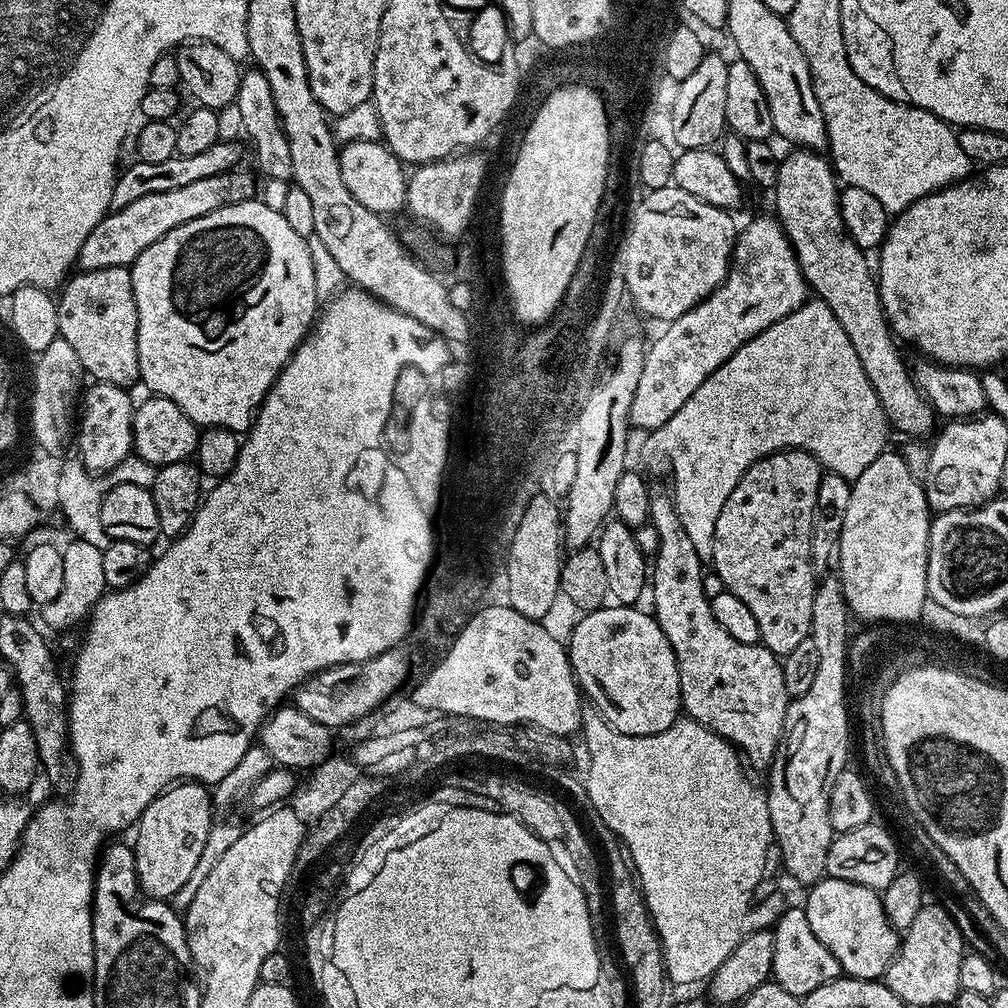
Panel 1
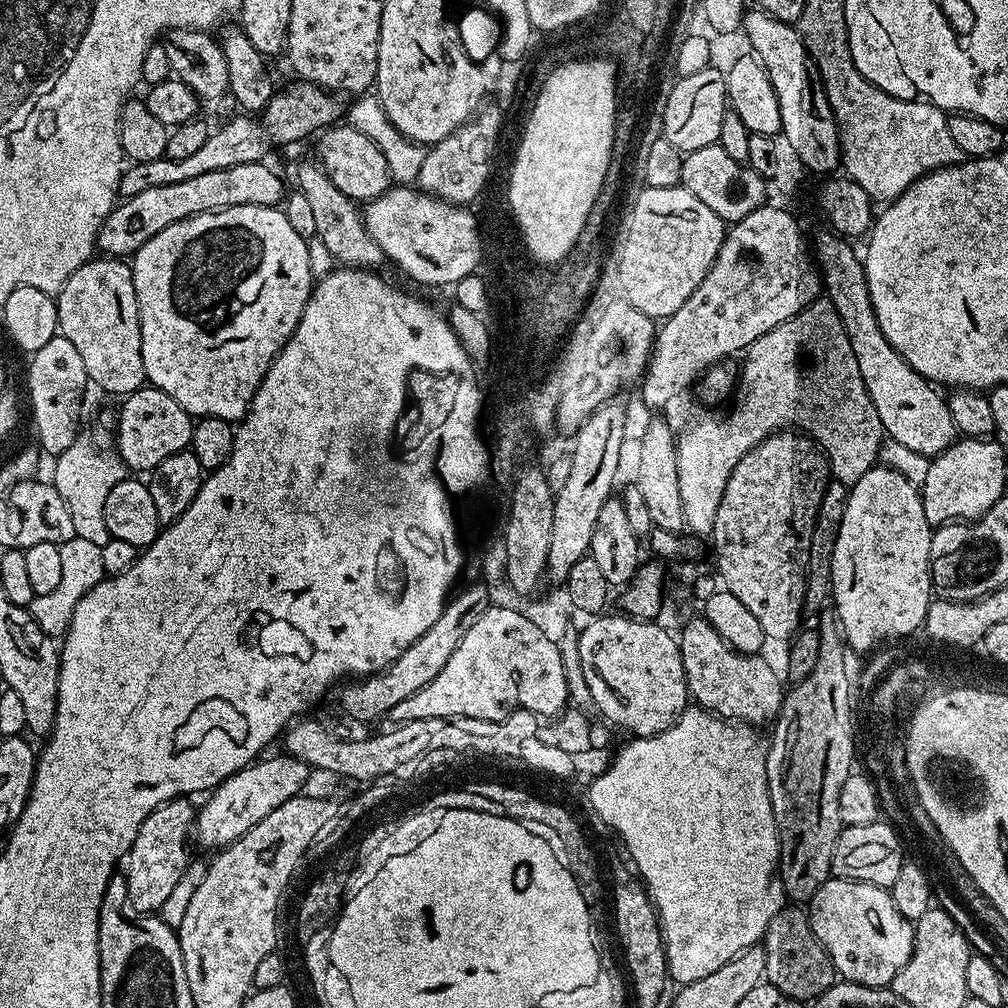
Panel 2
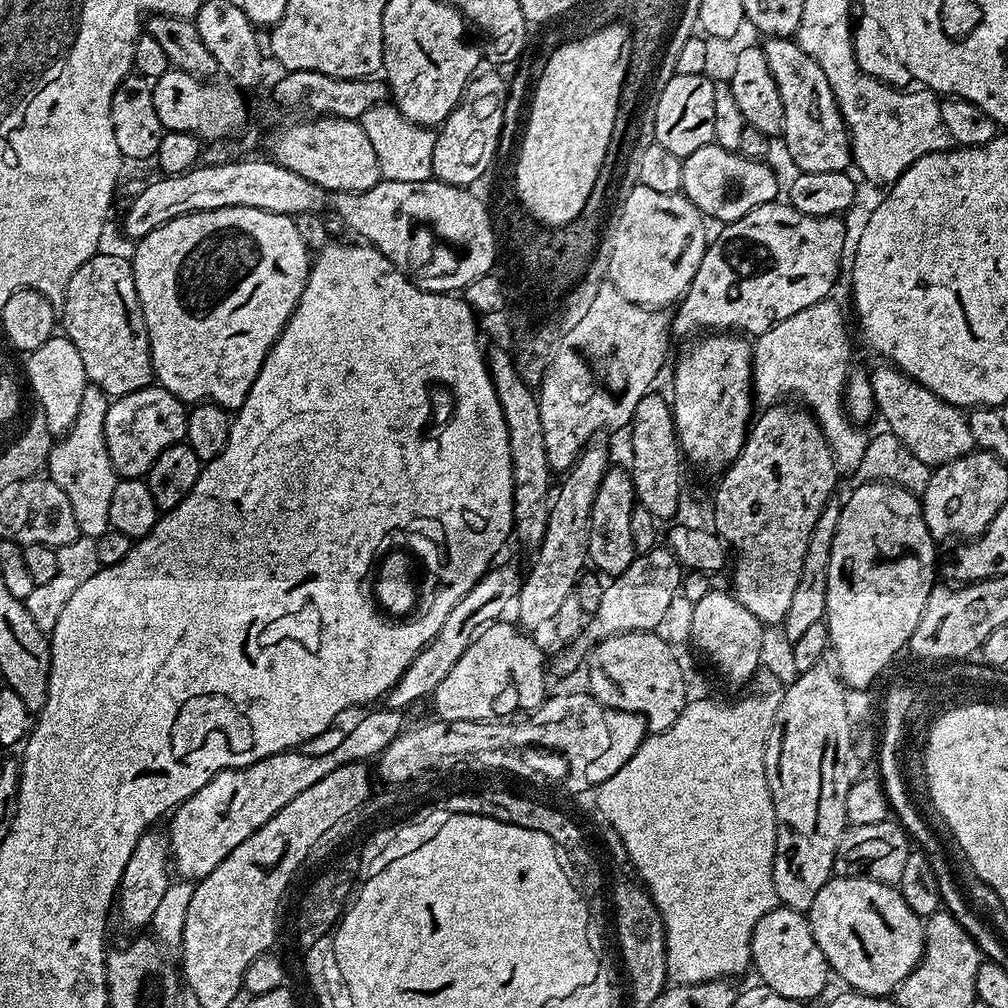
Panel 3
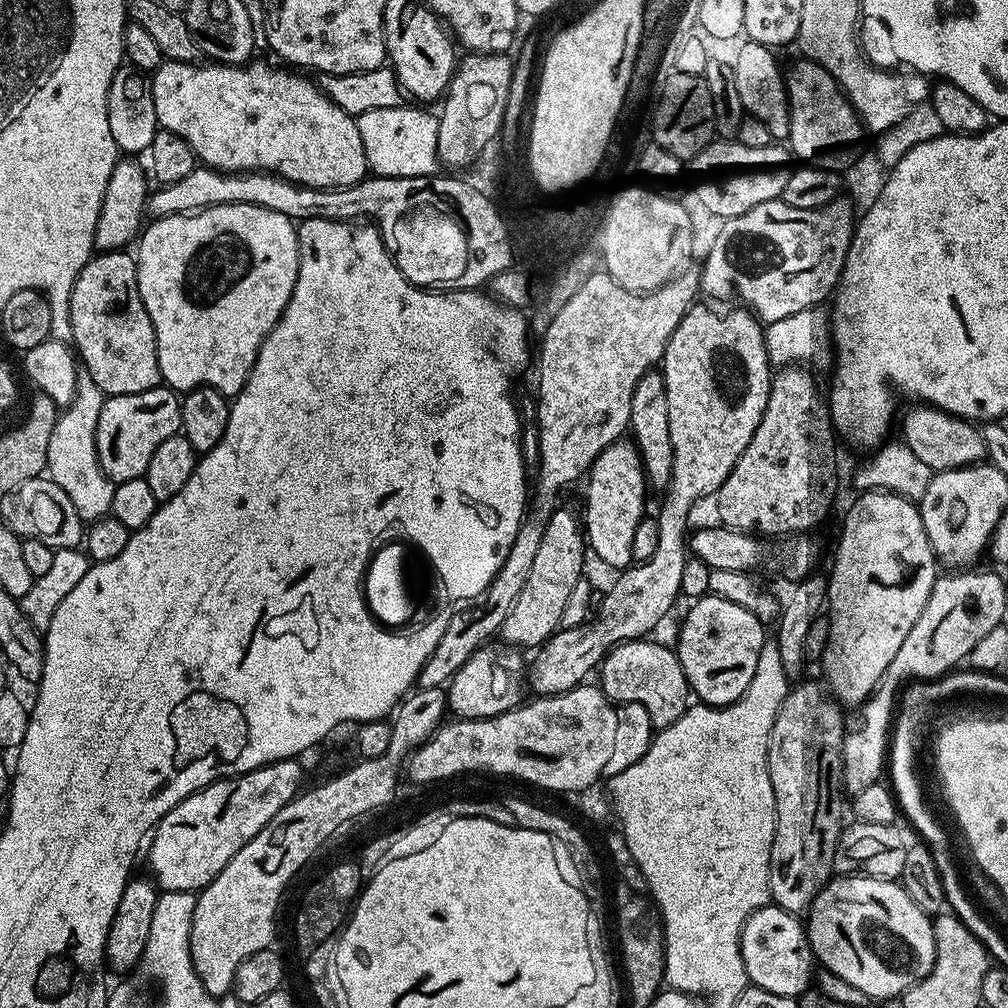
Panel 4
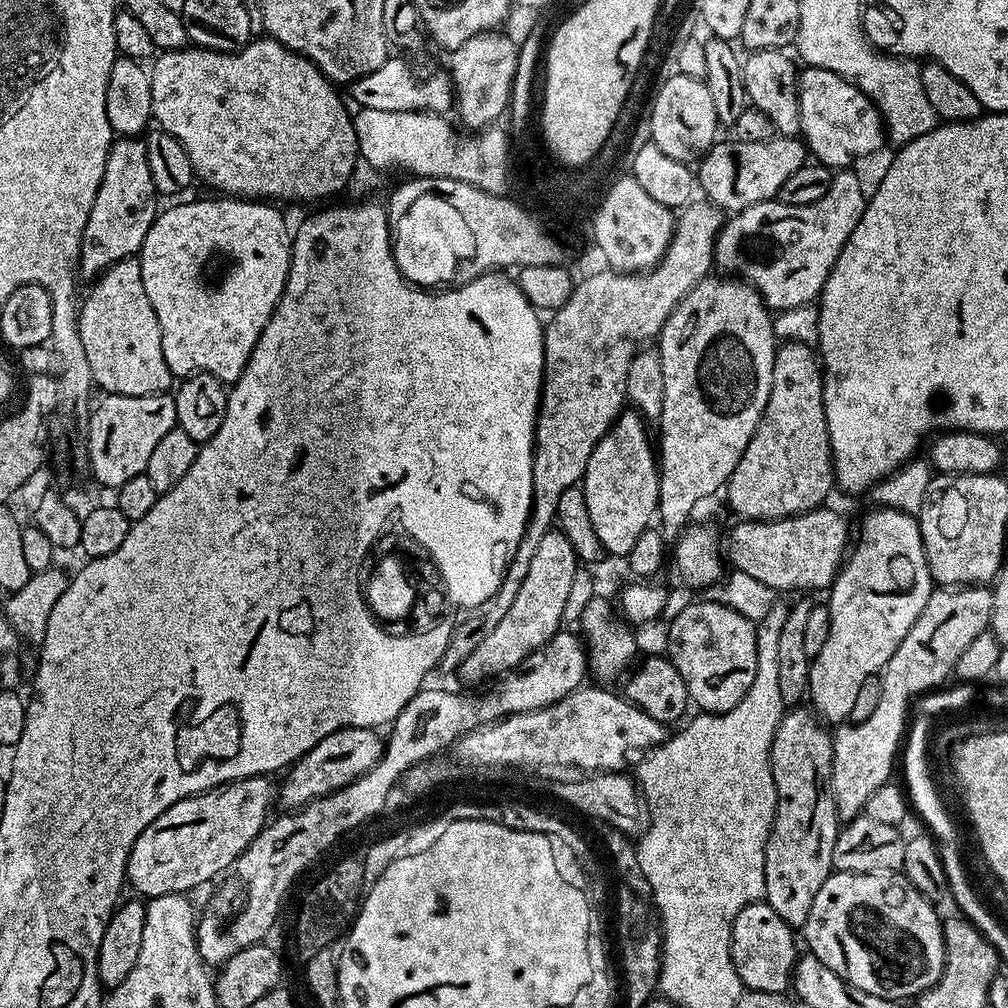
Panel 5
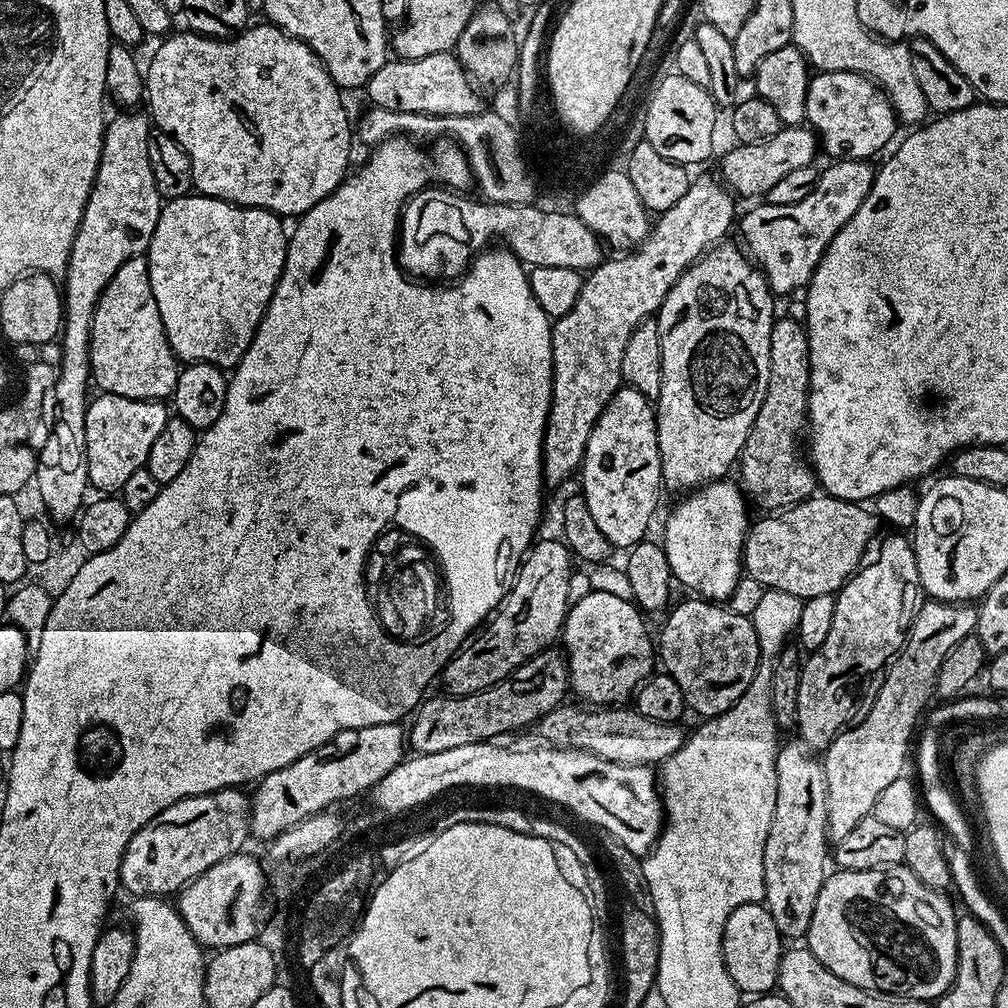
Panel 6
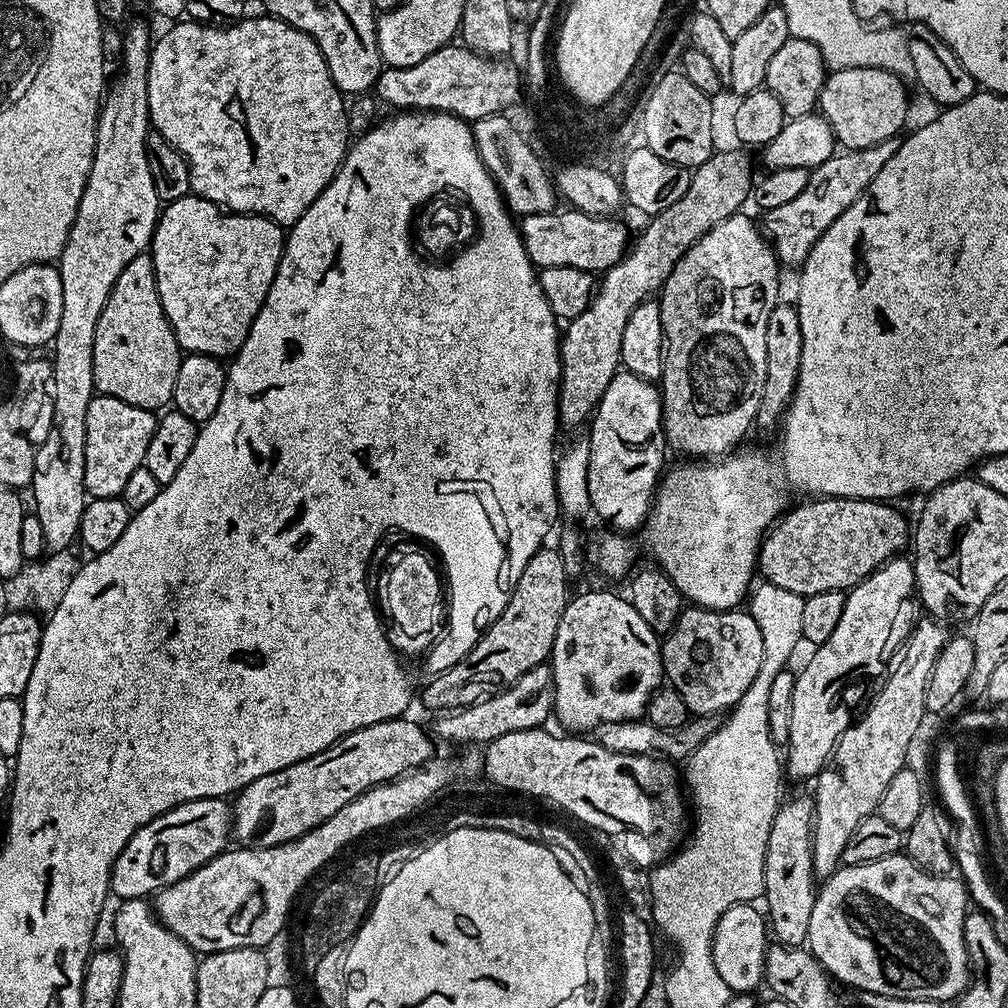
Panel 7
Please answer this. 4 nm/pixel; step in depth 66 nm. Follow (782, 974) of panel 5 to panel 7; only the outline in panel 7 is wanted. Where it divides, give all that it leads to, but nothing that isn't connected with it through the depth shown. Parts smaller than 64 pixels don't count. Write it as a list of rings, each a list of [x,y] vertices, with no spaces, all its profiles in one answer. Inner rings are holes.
[[[752,902],[735,904],[726,909],[722,918],[718,918],[712,935],[711,967],[726,982],[732,993],[755,993],[755,988],[762,984],[764,971],[764,953],[768,951],[770,932],[766,927],[766,916],[756,909]]]

